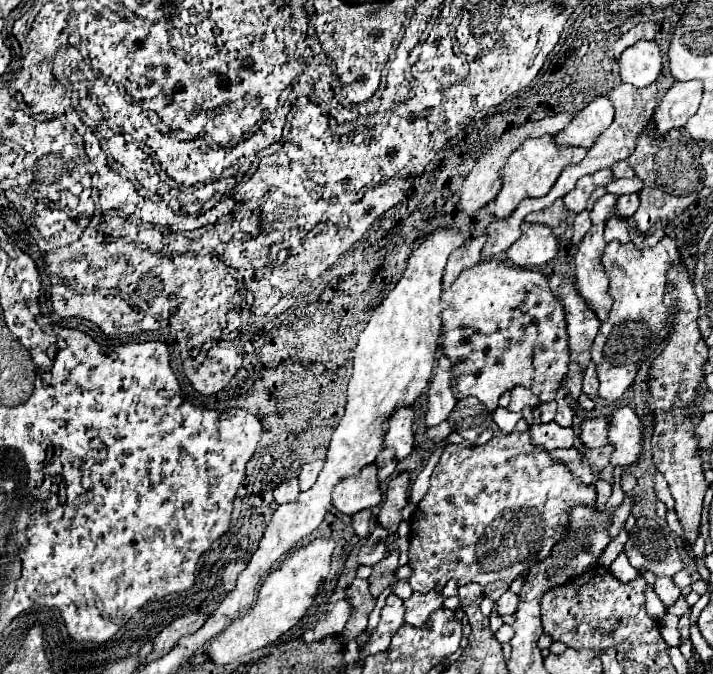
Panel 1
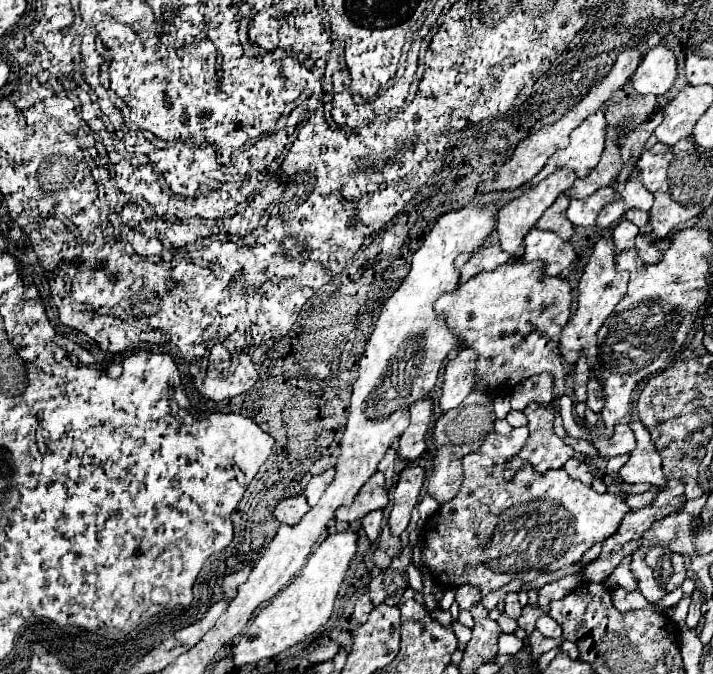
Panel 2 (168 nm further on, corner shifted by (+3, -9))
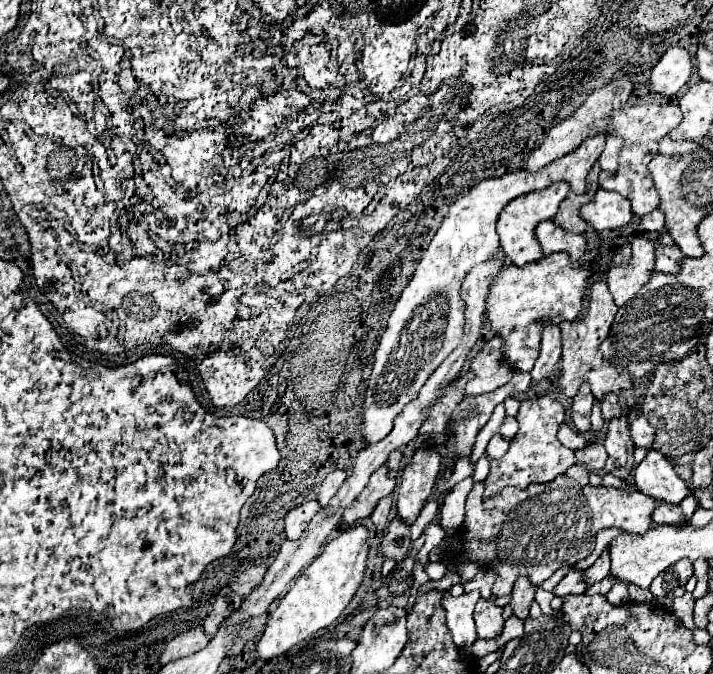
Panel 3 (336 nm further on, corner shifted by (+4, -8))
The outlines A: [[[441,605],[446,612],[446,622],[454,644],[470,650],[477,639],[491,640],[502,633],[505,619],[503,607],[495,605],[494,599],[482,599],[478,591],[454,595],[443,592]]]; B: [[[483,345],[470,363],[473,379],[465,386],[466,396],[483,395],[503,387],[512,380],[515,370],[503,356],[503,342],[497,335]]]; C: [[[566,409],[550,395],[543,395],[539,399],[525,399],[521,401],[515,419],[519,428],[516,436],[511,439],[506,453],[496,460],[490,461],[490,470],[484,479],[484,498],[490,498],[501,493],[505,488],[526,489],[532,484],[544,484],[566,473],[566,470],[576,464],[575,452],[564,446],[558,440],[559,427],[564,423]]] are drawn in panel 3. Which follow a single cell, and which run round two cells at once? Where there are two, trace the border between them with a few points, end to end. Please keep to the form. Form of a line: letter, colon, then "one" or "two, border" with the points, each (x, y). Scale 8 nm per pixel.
A: two, border (481, 598), (477, 601), (472, 614), (476, 635), (479, 638)
B: one
C: one

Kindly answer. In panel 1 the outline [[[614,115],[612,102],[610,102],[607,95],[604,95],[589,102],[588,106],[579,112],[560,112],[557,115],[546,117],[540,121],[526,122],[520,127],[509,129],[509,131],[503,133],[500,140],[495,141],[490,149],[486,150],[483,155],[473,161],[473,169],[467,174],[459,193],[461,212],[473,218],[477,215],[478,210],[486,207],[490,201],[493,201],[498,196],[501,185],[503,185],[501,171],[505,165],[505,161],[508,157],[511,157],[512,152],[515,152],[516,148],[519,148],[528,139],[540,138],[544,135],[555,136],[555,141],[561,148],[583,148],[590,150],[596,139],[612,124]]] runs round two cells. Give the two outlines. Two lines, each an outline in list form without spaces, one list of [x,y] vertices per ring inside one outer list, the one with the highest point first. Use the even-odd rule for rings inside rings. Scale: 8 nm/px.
[[[607,95],[589,102],[585,109],[577,112],[572,122],[555,138],[561,148],[583,148],[590,150],[614,119],[614,108]]]
[[[560,112],[557,115],[546,117],[540,121],[526,122],[520,127],[509,129],[509,131],[503,133],[500,140],[495,141],[490,149],[486,150],[483,155],[473,161],[473,169],[467,174],[459,193],[461,212],[473,218],[477,215],[478,210],[486,207],[490,201],[493,201],[493,199],[498,196],[501,185],[503,185],[501,171],[505,165],[505,161],[508,157],[511,157],[512,152],[515,152],[516,148],[519,148],[520,145],[523,145],[524,142],[531,138],[540,138],[544,135],[557,137],[558,133],[561,133],[564,128],[572,122],[572,118],[574,118],[576,114],[577,112]]]

